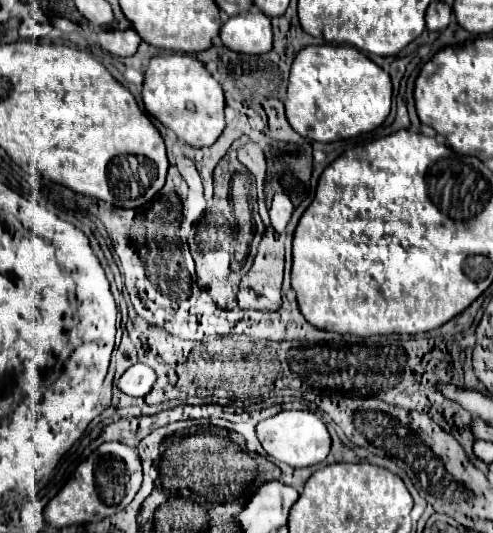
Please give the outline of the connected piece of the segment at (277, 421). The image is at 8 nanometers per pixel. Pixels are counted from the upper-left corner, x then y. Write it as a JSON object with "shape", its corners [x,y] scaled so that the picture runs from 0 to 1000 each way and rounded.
{"shape":[[[568,771],[564,779],[527,790],[519,797],[519,816],[548,857],[588,876],[629,876],[657,865],[669,846],[669,816],[661,797],[629,771]]]}

